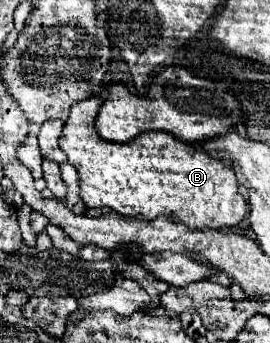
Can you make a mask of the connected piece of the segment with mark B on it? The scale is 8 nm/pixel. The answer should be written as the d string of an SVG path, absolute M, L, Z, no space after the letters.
M97 95L73 103L59 139L67 161L79 171L81 199L87 207L109 207L123 217L143 215L145 219L153 219L165 215L195 229L235 227L243 221L247 203L239 193L229 163L221 163L205 151L197 151L193 145L159 131L141 133L137 139L121 145L87 139L87 135L97 135L95 117L101 105L103 99Z

